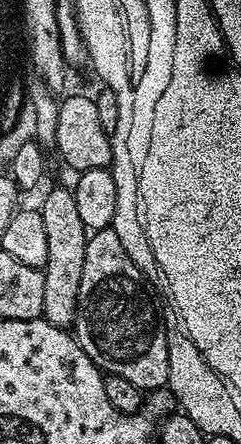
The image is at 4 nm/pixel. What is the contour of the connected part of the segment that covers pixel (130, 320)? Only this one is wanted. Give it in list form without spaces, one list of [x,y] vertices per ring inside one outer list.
[[[112,227],[94,231],[85,240],[83,278],[79,280],[79,301],[75,338],[78,345],[101,368],[105,375],[124,377],[143,393],[162,390],[169,381],[169,336],[167,323],[161,320],[161,311],[153,300],[153,286],[145,274],[135,266]]]

